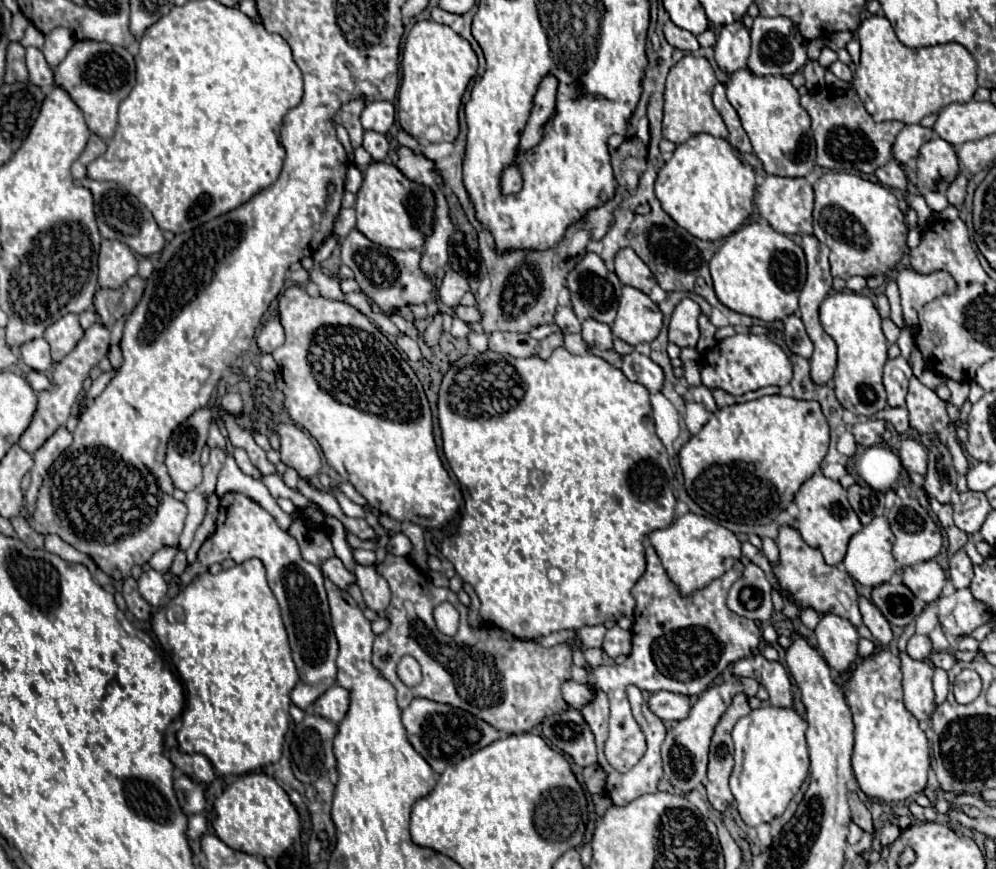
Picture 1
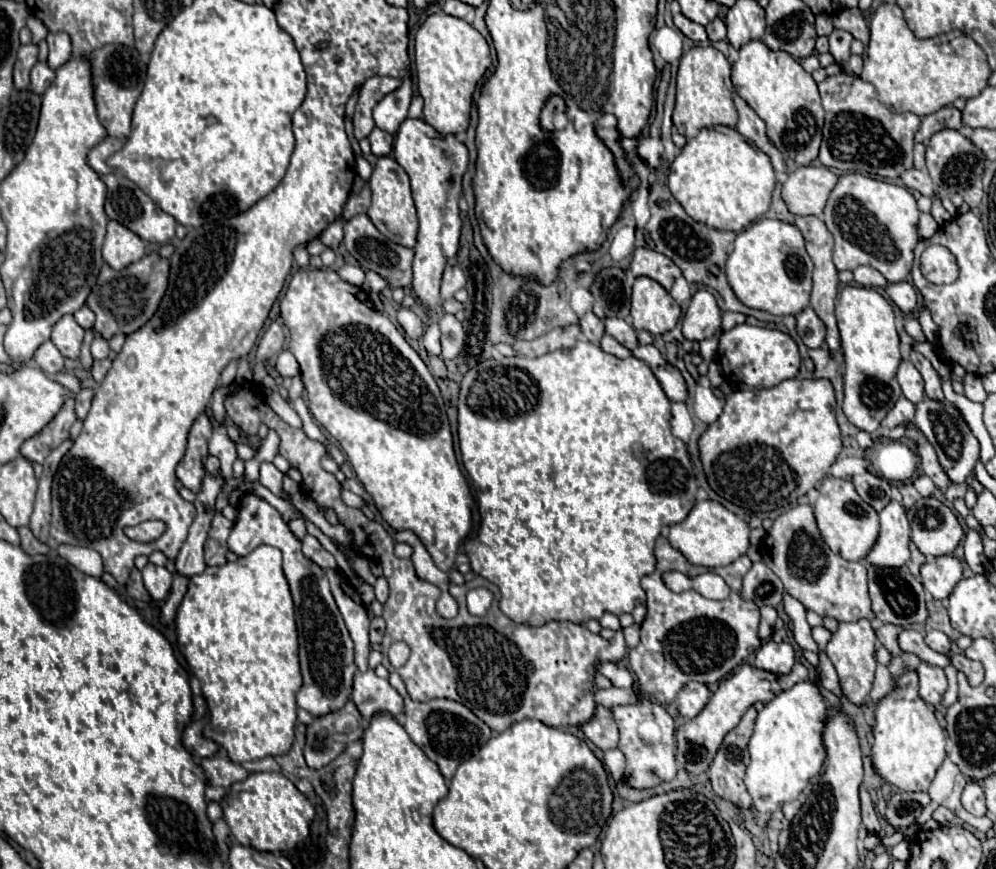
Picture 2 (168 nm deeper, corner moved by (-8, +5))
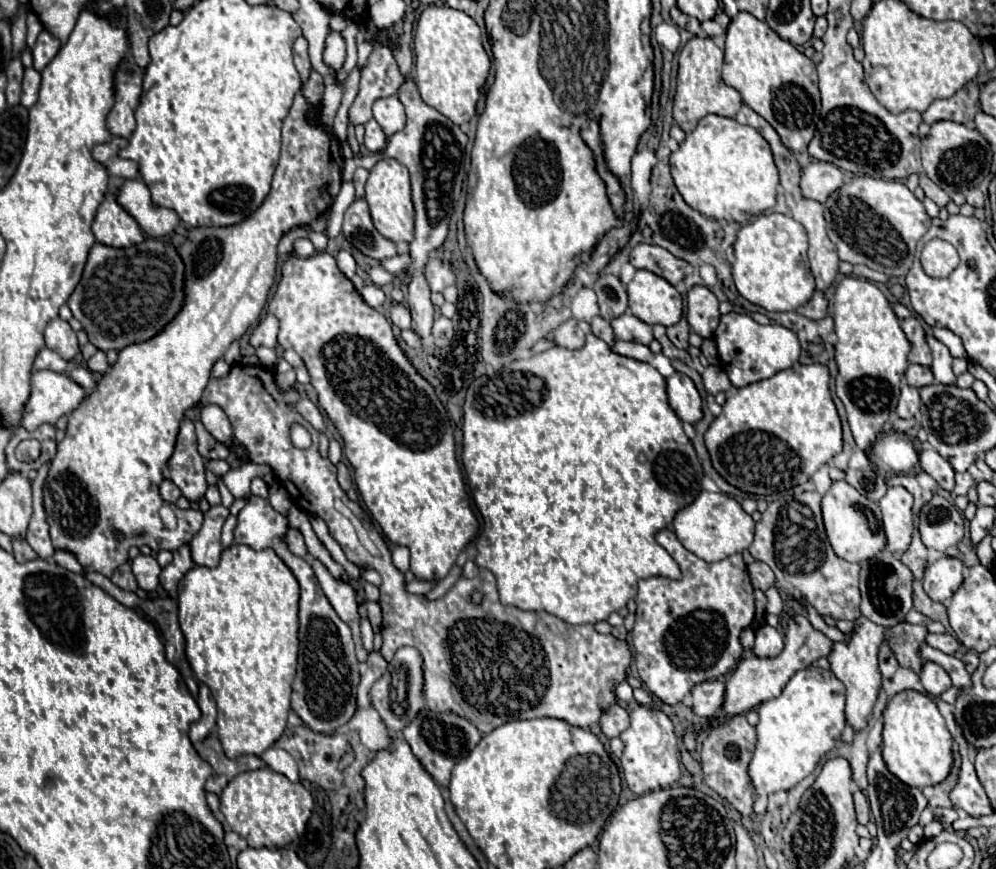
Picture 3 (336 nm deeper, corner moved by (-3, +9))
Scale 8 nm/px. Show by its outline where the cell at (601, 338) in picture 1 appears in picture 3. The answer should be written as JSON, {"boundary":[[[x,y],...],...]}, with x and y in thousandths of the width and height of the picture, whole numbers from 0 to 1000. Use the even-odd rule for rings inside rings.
{"boundary":[[[632,358],[623,365],[619,365],[617,369],[613,369],[613,376],[621,392],[638,392],[638,395],[646,395],[646,397],[652,397],[656,392],[654,374],[640,367]]]}

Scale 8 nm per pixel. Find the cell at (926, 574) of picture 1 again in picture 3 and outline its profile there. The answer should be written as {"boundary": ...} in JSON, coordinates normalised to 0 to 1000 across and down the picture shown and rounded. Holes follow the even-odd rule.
{"boundary":[[[943,641],[941,646],[933,648],[927,664],[929,682],[937,692],[949,694],[967,671],[967,648],[961,641]]]}

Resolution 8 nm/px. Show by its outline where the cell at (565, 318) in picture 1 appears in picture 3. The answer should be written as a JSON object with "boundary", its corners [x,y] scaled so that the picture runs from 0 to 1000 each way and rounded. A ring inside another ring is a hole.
{"boundary":[[[597,365],[597,367],[593,369],[593,376],[595,376],[595,383],[597,383],[601,390],[605,390],[605,392],[611,395],[611,397],[617,395],[617,386],[615,386],[615,379],[613,379],[613,372],[611,372],[611,369],[607,369],[605,365]]]}

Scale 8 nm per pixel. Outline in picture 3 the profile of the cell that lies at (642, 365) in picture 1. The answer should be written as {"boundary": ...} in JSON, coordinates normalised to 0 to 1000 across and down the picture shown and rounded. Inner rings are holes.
{"boundary":[[[678,429],[676,434],[672,434],[670,436],[670,455],[672,455],[674,471],[682,478],[684,484],[698,489],[700,484],[706,482],[704,455],[700,452],[696,438],[690,432]]]}

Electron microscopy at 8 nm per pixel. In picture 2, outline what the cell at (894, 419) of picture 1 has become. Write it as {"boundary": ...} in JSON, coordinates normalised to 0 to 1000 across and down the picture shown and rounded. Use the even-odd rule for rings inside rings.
{"boundary":[[[928,459],[920,466],[920,475],[918,475],[918,489],[928,496],[928,498],[934,498],[938,496],[942,489],[944,489],[944,501],[930,501],[932,507],[938,512],[940,517],[940,524],[944,528],[944,535],[948,540],[948,544],[954,549],[956,556],[968,556],[970,549],[974,547],[974,542],[978,540],[978,533],[982,528],[982,507],[980,503],[976,501],[976,496],[972,494],[972,489],[968,487],[966,478],[962,471],[958,471],[952,461],[946,461],[944,466],[938,464],[936,459]]]}

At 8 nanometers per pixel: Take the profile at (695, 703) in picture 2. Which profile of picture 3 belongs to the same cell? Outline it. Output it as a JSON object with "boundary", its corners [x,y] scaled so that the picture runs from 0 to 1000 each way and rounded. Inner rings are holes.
{"boundary":[[[708,784],[696,791],[696,818],[702,825],[718,825],[728,807],[728,786],[726,784]]]}

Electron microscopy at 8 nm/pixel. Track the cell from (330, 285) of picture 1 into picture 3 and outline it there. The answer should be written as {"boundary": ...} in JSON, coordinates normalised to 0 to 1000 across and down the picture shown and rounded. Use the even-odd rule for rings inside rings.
{"boundary":[[[296,275],[294,277],[294,287],[302,296],[310,296],[310,293],[316,291],[316,284],[314,284],[314,280],[310,275]]]}

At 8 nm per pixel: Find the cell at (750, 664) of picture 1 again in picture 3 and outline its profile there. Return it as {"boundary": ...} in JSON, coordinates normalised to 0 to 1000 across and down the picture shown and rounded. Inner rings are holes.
{"boundary":[[[762,719],[758,726],[756,751],[760,756],[778,756],[786,749],[786,728],[774,719]]]}

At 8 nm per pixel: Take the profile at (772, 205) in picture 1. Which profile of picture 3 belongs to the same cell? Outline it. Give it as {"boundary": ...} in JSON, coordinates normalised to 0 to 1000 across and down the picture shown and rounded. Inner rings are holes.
{"boundary":[[[816,185],[810,192],[806,192],[806,204],[804,204],[804,217],[806,224],[812,229],[820,229],[822,234],[828,234],[830,227],[840,220],[848,211],[848,199],[826,185]]]}

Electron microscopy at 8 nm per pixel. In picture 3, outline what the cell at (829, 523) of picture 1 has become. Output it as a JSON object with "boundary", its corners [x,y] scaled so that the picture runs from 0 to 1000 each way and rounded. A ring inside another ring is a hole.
{"boundary":[[[840,554],[826,572],[826,600],[832,625],[836,634],[848,646],[870,646],[885,636],[891,627],[887,602],[885,602],[885,586],[879,577],[866,572],[860,563],[856,563],[850,554]]]}

